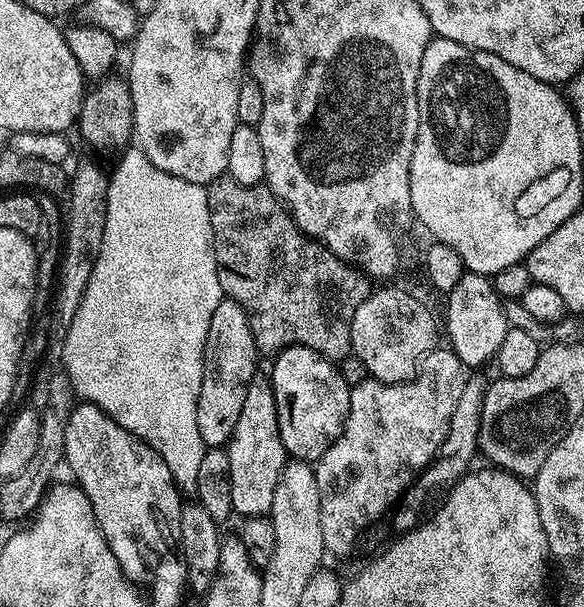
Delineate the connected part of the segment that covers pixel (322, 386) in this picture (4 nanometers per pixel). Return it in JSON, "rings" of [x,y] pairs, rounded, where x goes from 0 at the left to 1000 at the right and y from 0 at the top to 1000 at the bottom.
{"rings":[[[512,567],[486,573],[469,593],[461,631],[471,651],[481,728],[493,753],[527,761],[548,758],[584,715],[598,682],[603,634],[591,629],[568,595]]]}

